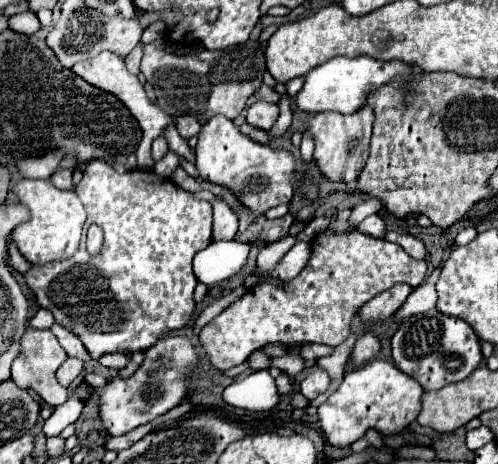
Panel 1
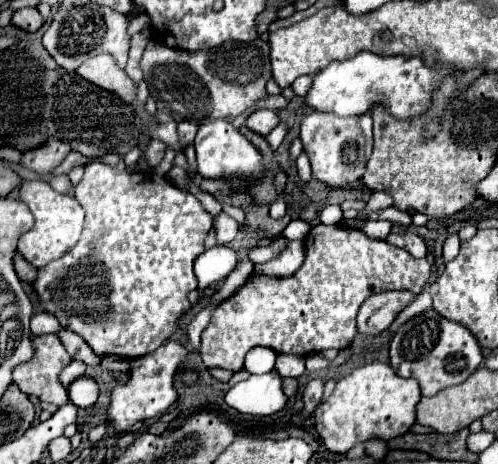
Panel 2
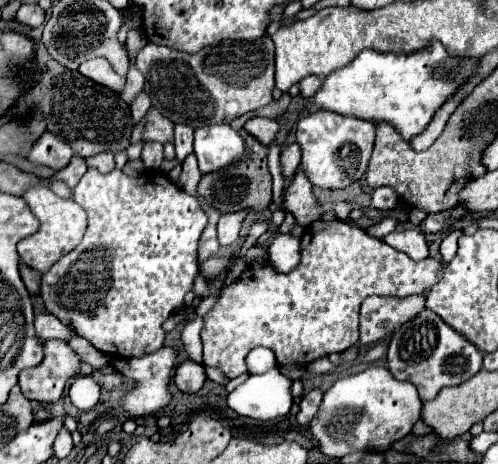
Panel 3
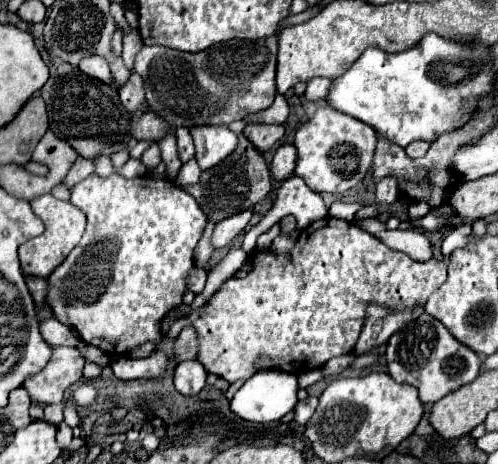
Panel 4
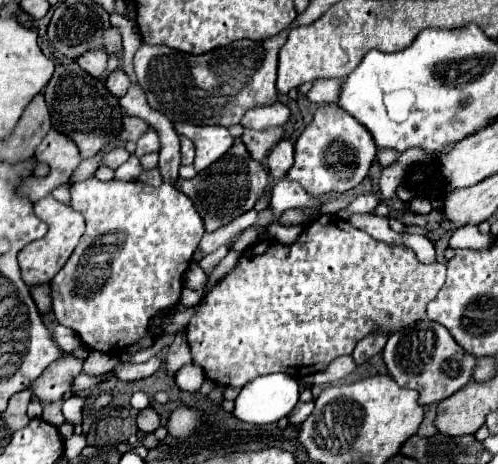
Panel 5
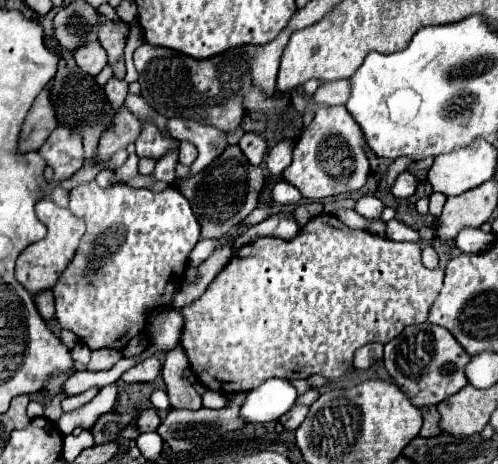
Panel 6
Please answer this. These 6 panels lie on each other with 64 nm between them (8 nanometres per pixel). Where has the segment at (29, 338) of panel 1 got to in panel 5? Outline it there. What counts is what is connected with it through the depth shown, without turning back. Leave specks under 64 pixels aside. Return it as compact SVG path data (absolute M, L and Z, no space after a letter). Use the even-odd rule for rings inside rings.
M74 354L60 356L54 360L42 376L38 376L32 384L30 390L40 402L60 402L64 398L64 392L68 392L74 384L74 378L82 372L82 360L76 358Z

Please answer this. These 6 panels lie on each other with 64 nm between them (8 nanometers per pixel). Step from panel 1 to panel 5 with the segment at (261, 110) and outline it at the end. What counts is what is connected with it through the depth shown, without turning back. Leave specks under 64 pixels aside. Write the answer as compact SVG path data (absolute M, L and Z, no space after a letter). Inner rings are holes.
M280 126L274 128L266 128L266 130L252 130L246 128L242 134L244 144L248 144L248 150L252 152L254 160L264 160L266 154L274 148L274 144L278 144L284 136L284 130Z

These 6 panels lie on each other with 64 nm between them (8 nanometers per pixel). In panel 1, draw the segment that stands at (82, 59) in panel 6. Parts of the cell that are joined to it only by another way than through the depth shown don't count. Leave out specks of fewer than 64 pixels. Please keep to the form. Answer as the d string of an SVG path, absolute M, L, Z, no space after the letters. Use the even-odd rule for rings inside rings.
M104 50L104 52L100 52L100 54L96 54L92 60L74 64L72 70L74 70L80 78L88 80L88 84L92 84L92 86L96 86L96 88L102 88L102 90L106 90L106 92L112 92L112 94L114 94L116 98L120 98L120 100L124 102L124 106L132 112L132 116L138 120L138 124L140 124L140 128L142 128L142 134L144 134L144 138L142 138L142 142L140 142L140 146L138 146L138 150L136 150L138 168L140 168L140 170L150 170L150 144L152 144L154 138L158 138L158 136L164 134L166 126L168 126L174 118L172 118L166 110L162 110L156 102L150 102L150 98L146 96L146 90L144 90L144 86L140 84L138 76L130 74L128 68L126 68L124 58L120 58L118 54L114 54L114 52L110 52L110 50Z

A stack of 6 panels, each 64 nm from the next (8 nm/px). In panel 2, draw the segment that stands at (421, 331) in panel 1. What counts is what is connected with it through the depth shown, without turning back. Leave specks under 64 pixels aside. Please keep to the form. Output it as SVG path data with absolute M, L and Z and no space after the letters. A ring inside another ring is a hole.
M436 310L422 312L398 328L390 342L390 366L404 378L414 378L420 384L422 396L434 396L446 386L464 382L482 362L480 344L474 334L452 320L446 320Z

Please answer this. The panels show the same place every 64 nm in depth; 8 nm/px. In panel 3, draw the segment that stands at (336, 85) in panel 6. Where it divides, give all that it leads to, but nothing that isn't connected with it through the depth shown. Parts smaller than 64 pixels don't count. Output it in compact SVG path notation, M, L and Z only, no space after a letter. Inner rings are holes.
M306 76L306 78L302 78L302 80L298 82L298 86L300 86L300 94L302 94L304 98L310 98L310 96L318 90L320 78L318 78L318 76Z

